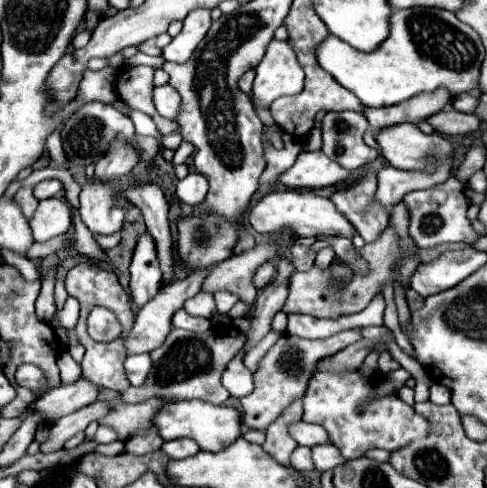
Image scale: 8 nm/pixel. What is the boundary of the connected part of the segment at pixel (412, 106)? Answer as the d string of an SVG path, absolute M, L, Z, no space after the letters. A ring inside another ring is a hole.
M439 87L433 93L421 93L411 97L409 101L401 101L389 107L365 107L365 117L373 131L381 127L397 125L397 123L419 123L429 115L441 111L451 101L451 93L445 87Z

